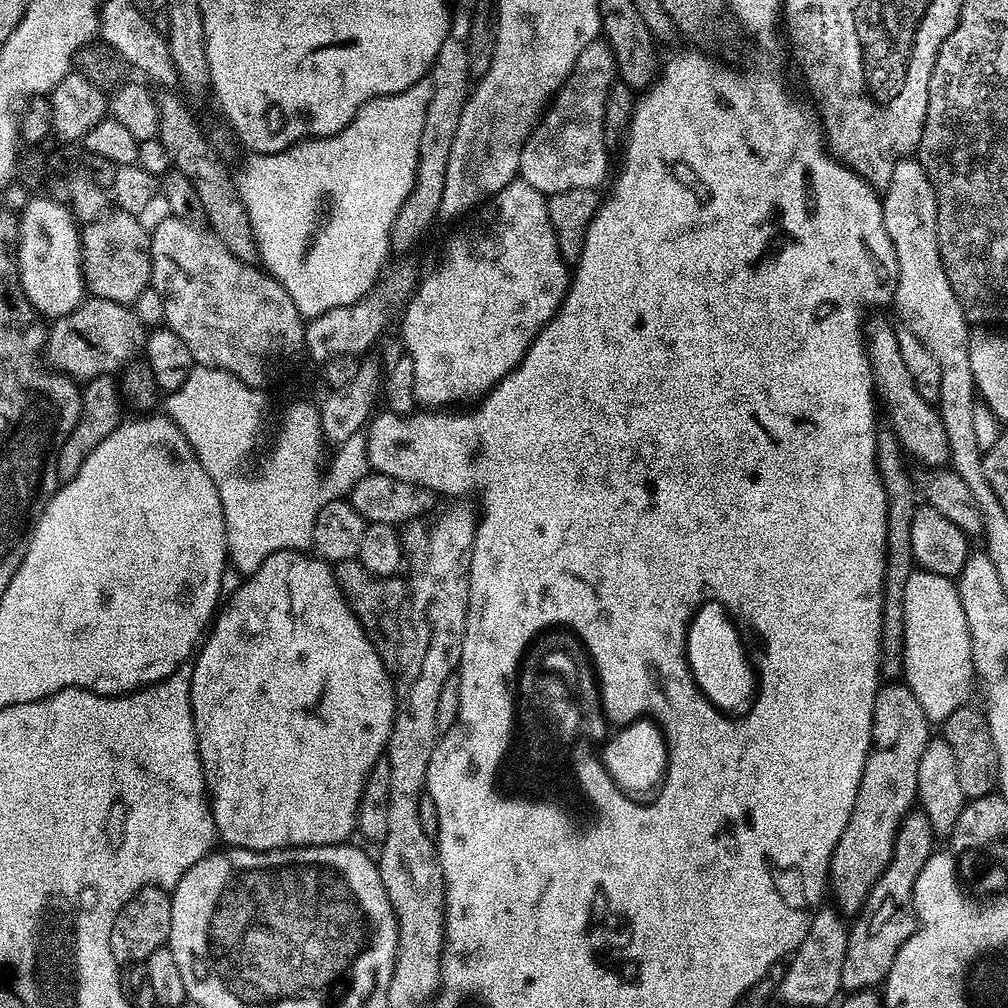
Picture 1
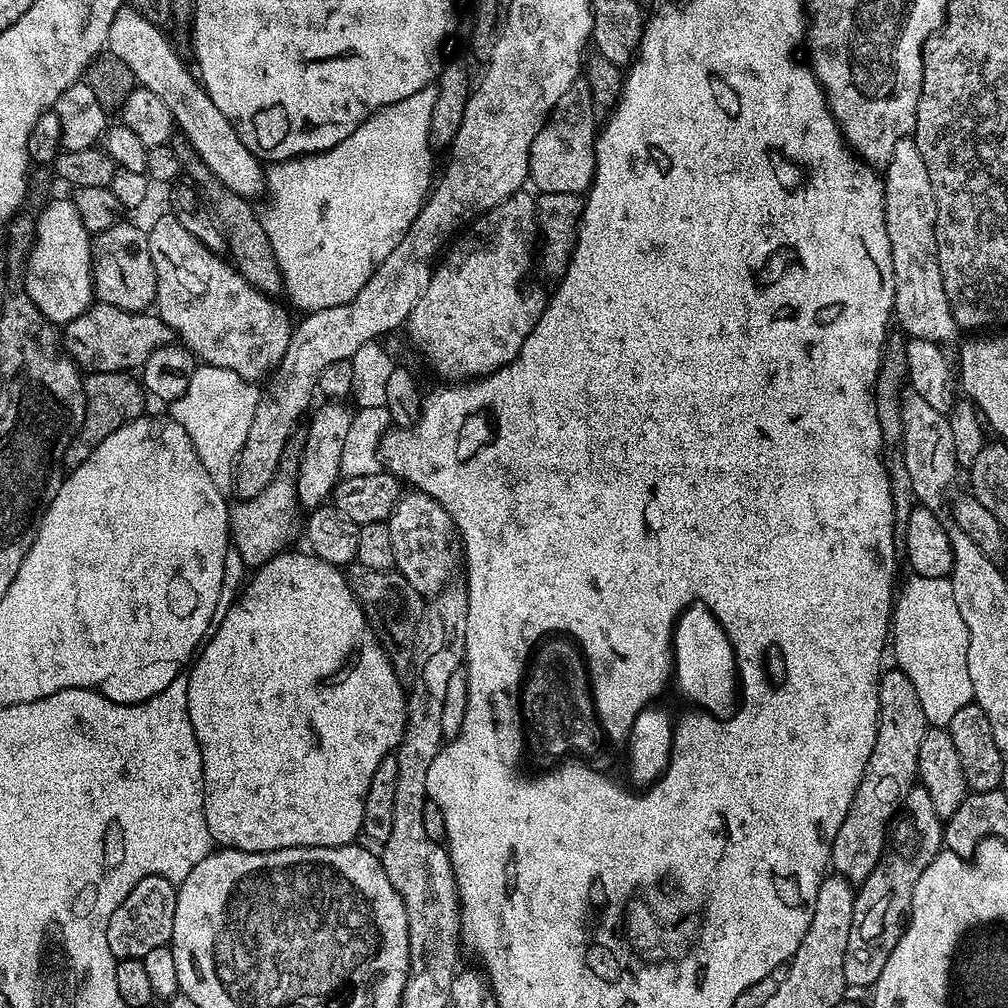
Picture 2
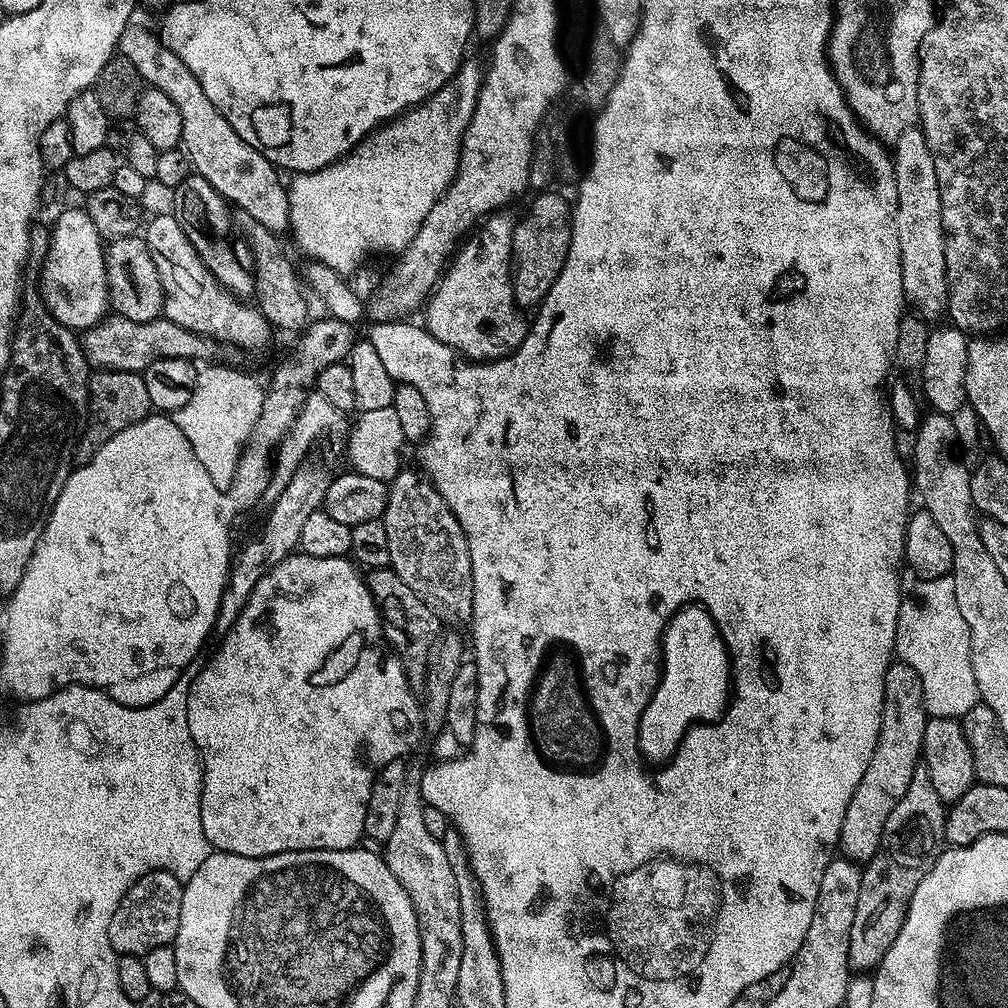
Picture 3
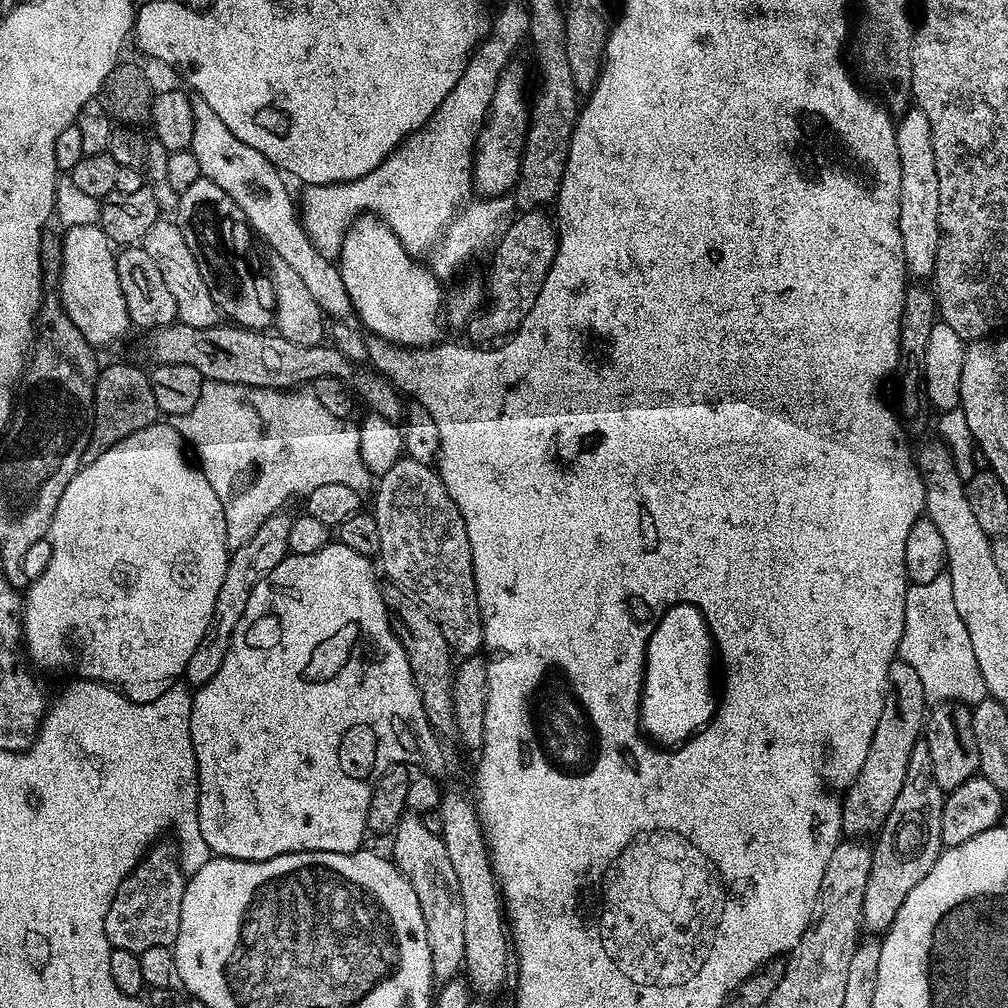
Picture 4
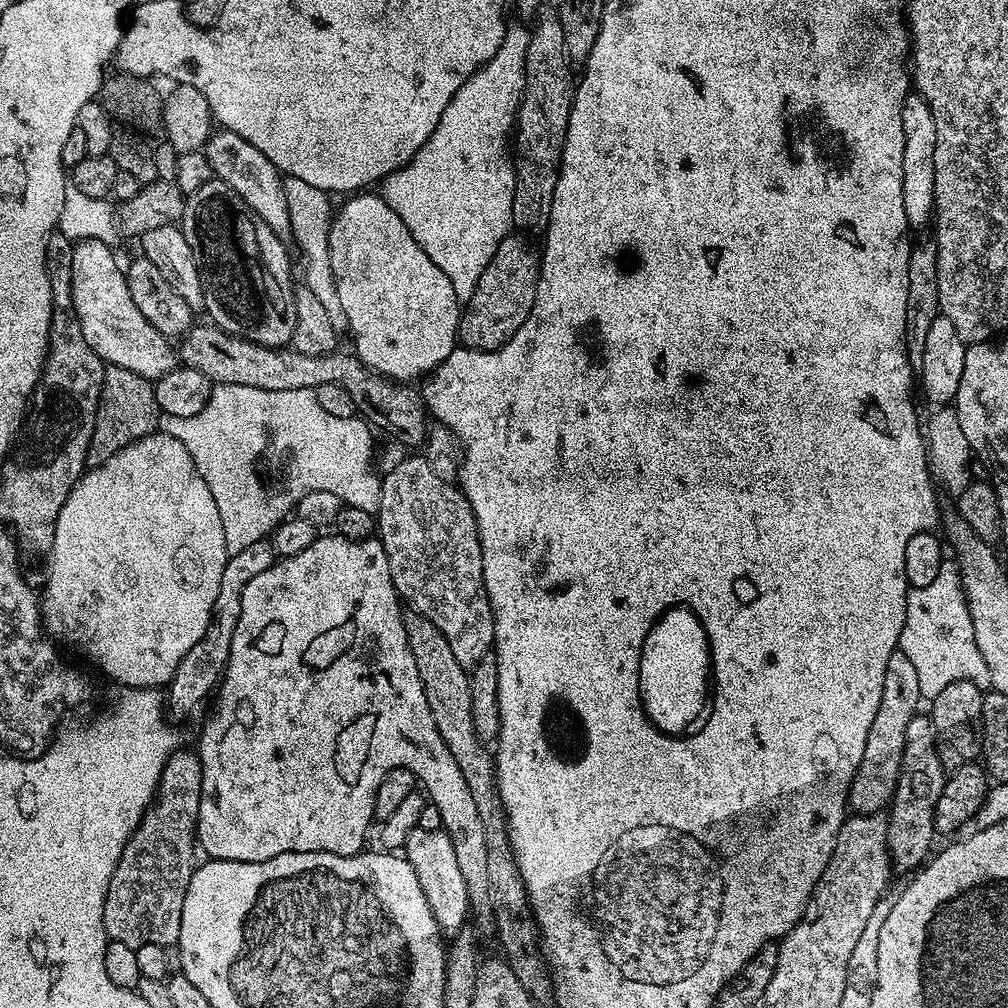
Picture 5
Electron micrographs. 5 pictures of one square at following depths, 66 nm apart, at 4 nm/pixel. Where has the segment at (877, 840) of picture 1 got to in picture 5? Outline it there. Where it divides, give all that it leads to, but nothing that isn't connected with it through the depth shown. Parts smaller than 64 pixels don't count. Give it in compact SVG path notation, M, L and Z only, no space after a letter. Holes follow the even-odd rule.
M897 651L890 654L890 662L886 662L886 678L882 678L882 702L878 702L878 714L874 714L874 722L870 725L870 735L866 738L866 750L862 750L862 762L858 762L858 770L848 787L847 807L857 816L875 816L883 813L891 805L892 796L898 786L898 774L902 770L902 750L906 747L906 726L921 711L922 697L919 692L918 673L906 654Z

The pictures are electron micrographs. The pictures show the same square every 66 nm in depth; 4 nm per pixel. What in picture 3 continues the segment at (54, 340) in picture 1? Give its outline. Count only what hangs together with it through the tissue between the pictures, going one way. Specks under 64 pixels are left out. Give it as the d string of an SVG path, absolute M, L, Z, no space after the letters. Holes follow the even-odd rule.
M115 314L95 324L83 333L82 343L89 365L93 369L126 370L127 372L143 373L154 361L162 358L182 358L198 362L212 362L222 351L221 345L212 337L202 336L177 323L170 322L167 317L161 316L148 323L132 322Z

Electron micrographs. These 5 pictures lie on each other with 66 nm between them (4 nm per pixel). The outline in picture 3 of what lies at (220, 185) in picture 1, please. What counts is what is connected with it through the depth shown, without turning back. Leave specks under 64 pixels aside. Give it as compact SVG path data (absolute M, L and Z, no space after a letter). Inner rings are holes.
M239 210L232 212L233 229L244 239L248 252L252 255L251 271L254 273L254 296L258 301L258 307L262 315L268 319L273 329L284 332L299 333L309 323L308 300L305 285L296 277L296 268L292 265L290 257L284 253L280 245L281 237L277 233L266 230L262 222L250 218L250 214ZM301 284L301 285L300 285ZM304 292L305 296L304 297ZM308 299L308 300L307 300Z

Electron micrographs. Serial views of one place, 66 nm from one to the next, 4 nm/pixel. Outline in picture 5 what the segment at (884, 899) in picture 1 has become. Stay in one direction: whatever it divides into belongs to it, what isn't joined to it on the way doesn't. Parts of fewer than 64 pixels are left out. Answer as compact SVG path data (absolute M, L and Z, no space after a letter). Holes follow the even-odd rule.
M918 714L912 719L910 726L906 726L902 770L898 774L898 786L886 812L888 859L892 861L897 873L915 873L929 859L933 851L932 839L937 839L938 836L934 826L934 810L938 806L938 798L944 789L945 779L946 770L938 754L932 717L928 714Z

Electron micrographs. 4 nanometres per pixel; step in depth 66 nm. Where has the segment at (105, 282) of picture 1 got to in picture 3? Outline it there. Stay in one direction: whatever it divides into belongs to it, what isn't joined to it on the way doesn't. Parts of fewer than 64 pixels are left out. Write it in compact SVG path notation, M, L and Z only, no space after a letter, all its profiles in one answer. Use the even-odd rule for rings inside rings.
M137 234L111 241L104 249L104 261L110 308L115 315L142 323L148 323L162 316L164 311L162 282L158 278L154 258L150 258L150 250L143 235Z

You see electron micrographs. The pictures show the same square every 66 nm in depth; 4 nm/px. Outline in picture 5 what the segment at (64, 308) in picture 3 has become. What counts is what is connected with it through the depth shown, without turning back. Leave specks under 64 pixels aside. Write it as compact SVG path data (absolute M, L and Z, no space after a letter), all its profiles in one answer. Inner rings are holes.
M82 240L73 247L72 250L72 297L74 298L74 310L78 314L78 322L82 326L82 334L86 337L86 342L98 354L105 365L113 364L122 366L122 370L134 370L147 380L156 381L162 378L171 368L177 367L178 352L171 344L169 337L164 336L146 318L142 318L138 306L134 306L134 298L130 298L128 289L128 277L125 269L120 268L116 261L116 256L112 253L113 249L104 244L101 240Z

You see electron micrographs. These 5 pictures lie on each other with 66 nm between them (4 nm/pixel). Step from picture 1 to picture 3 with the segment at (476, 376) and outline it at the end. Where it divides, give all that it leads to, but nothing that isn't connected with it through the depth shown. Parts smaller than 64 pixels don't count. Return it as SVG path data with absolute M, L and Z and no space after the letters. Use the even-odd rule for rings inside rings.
M504 215L487 217L467 237L468 245L465 248L463 245L451 257L440 283L429 295L423 309L422 324L429 334L472 362L505 359L528 333L529 321L512 297L510 279L516 220Z

